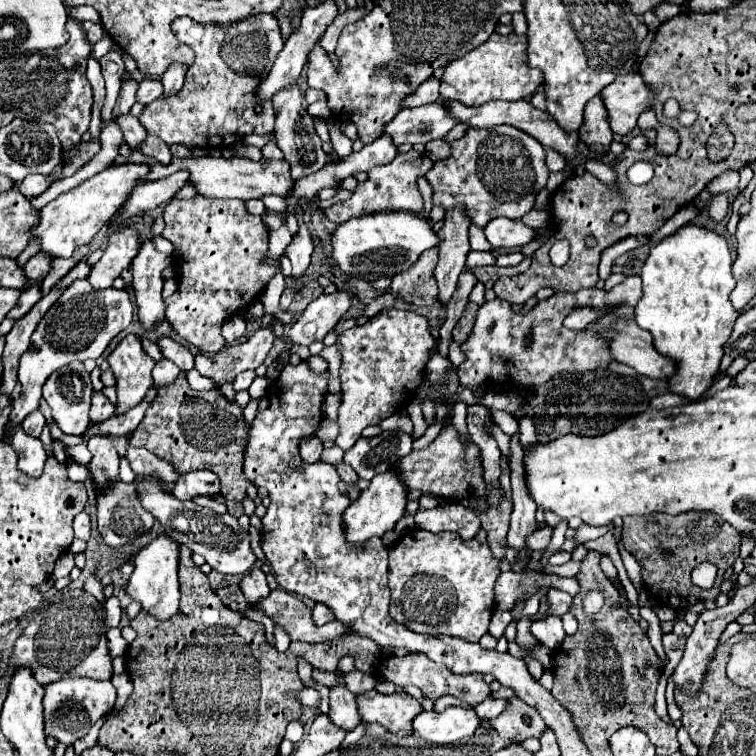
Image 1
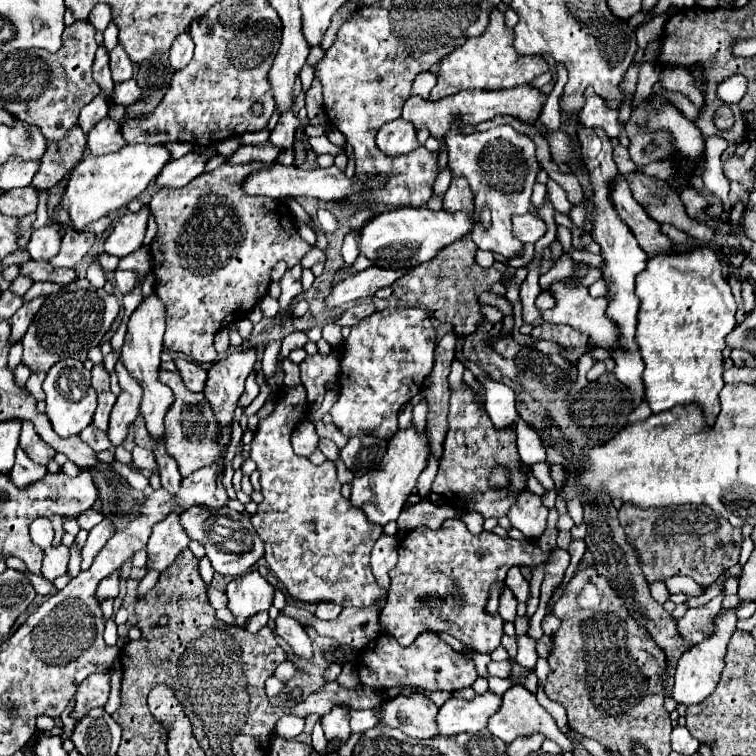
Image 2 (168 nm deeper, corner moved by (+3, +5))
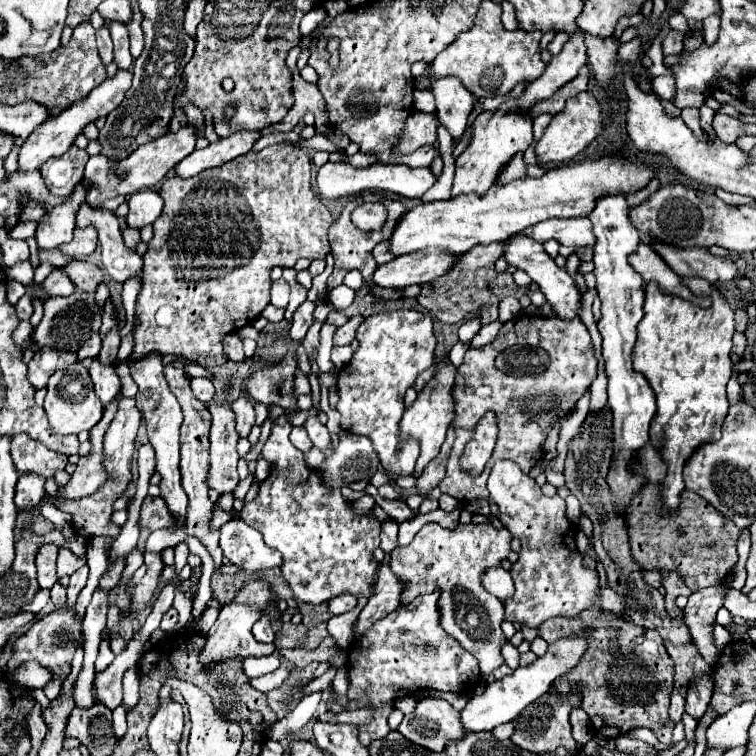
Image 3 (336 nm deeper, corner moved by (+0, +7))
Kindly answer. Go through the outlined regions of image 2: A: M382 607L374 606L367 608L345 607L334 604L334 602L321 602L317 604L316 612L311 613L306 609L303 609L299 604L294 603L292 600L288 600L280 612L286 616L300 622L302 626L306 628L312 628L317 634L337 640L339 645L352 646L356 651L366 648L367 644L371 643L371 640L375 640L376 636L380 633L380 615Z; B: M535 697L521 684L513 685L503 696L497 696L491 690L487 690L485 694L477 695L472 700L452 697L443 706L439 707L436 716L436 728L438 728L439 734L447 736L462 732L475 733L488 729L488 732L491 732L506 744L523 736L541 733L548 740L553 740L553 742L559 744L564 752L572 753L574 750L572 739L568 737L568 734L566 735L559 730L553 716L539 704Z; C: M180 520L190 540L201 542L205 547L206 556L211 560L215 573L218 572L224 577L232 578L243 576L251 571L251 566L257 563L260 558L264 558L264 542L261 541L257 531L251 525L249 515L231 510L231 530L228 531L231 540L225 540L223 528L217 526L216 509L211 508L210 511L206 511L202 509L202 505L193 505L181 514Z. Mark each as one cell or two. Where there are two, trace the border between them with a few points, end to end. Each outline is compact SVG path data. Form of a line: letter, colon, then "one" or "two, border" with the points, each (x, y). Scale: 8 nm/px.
A: two, border (344, 609), (335, 617), (327, 620), (321, 619), (313, 613)
B: two, border (502, 696), (497, 711), (487, 721), (487, 728)
C: one

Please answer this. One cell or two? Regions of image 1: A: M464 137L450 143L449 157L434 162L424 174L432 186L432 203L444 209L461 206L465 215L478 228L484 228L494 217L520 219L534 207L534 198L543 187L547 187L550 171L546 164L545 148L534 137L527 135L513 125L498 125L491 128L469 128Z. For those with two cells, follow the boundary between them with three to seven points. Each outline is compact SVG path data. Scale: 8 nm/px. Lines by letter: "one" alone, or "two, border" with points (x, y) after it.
A: one

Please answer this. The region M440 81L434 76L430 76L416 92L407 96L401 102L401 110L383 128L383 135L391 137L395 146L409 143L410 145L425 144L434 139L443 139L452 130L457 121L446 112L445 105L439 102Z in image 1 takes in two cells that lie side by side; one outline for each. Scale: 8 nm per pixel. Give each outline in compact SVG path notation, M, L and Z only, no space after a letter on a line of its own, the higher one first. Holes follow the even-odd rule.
M430 76L421 86L418 86L416 92L407 96L401 102L401 108L414 108L427 103L436 102L439 100L439 85L440 81L434 76Z
M436 102L414 108L401 108L398 114L386 123L383 135L391 137L395 146L425 144L434 139L443 139L457 121L446 112L445 105Z

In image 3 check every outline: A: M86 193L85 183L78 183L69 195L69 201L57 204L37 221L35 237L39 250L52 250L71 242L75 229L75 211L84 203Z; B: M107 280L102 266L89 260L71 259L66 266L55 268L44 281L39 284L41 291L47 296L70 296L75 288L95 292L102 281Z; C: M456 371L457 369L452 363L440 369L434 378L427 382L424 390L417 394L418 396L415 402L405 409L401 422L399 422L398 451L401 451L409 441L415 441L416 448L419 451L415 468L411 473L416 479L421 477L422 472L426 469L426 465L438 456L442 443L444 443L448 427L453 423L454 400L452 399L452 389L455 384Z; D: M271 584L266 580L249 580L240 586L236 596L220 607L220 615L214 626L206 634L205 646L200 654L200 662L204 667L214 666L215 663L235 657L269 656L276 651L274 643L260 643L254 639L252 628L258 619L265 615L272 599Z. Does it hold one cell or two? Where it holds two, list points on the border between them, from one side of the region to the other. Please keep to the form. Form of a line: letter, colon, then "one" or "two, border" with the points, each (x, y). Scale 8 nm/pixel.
A: one
B: two, border (54, 269), (60, 269), (75, 287)
C: one
D: one

